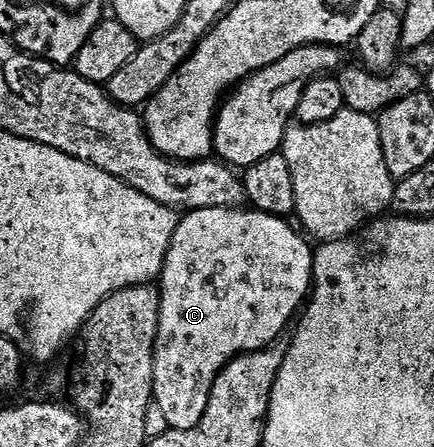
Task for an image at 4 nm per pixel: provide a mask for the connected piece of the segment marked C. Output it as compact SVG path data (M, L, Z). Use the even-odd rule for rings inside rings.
M235 207L198 209L197 211L187 212L181 218L178 229L174 233L174 241L170 245L168 256L164 262L164 270L160 272L158 280L160 320L158 321L156 356L154 357L154 381L152 382L154 405L158 409L162 409L162 417L166 417L171 430L194 429L198 425L198 421L202 421L202 413L206 413L206 405L210 401L210 389L227 363L240 355L245 355L251 351L261 351L263 347L270 346L278 336L289 330L290 324L297 318L301 308L305 306L312 290L312 257L314 251L311 246L308 248L309 240L295 227L296 232L290 224L291 222L288 219L280 219L276 215L267 215L255 209L237 209Z

